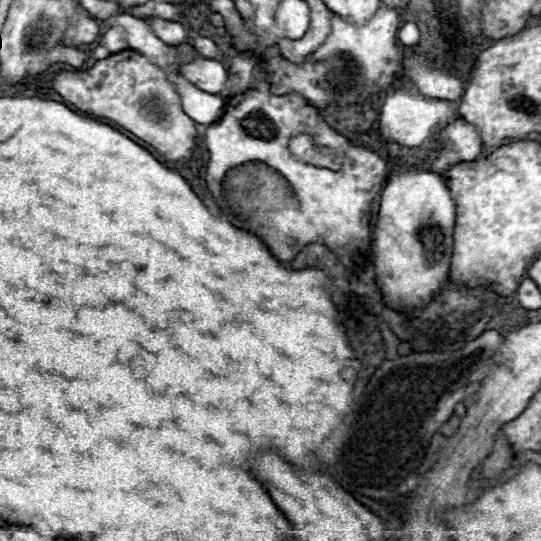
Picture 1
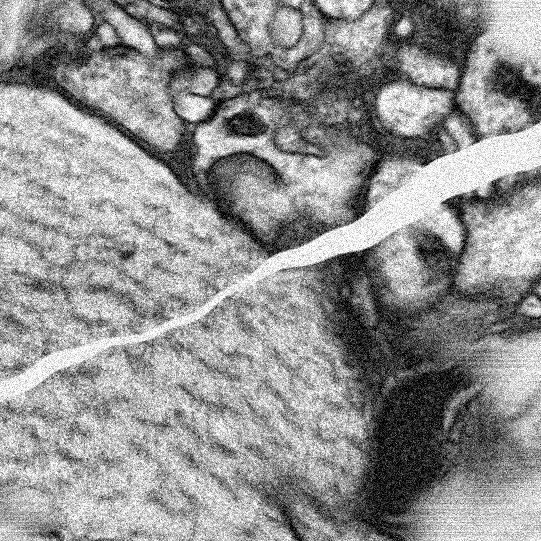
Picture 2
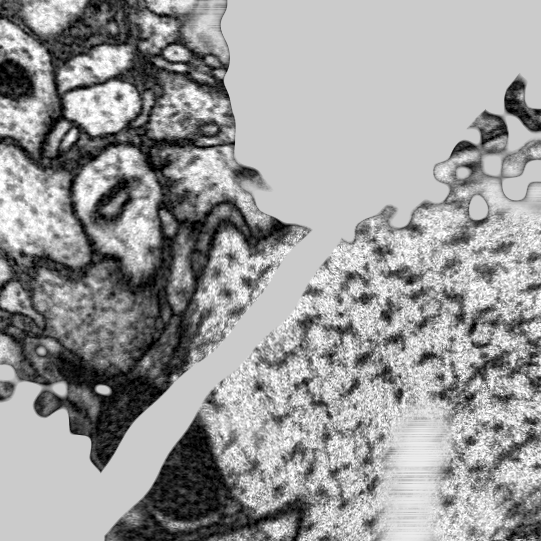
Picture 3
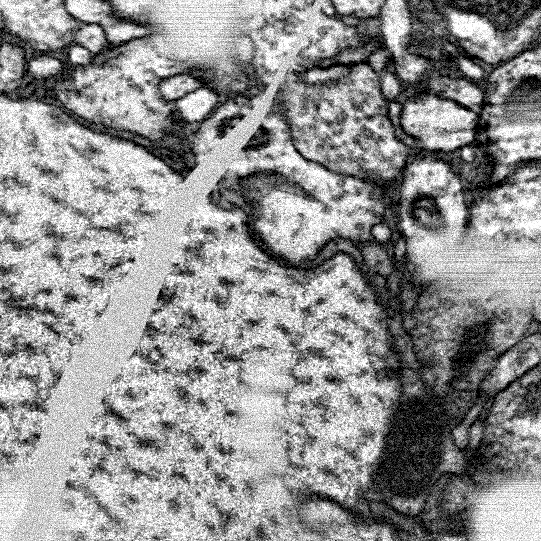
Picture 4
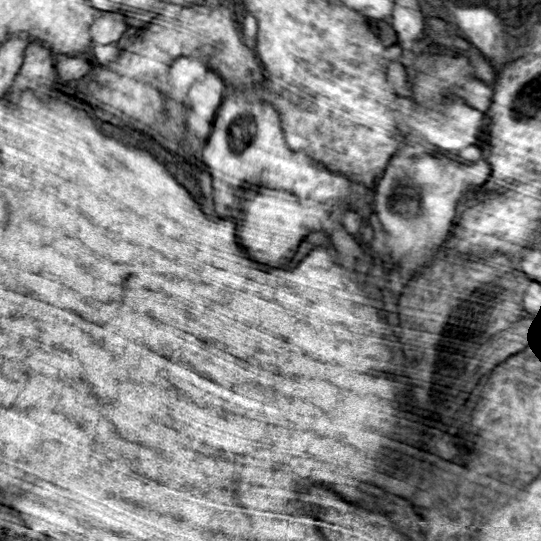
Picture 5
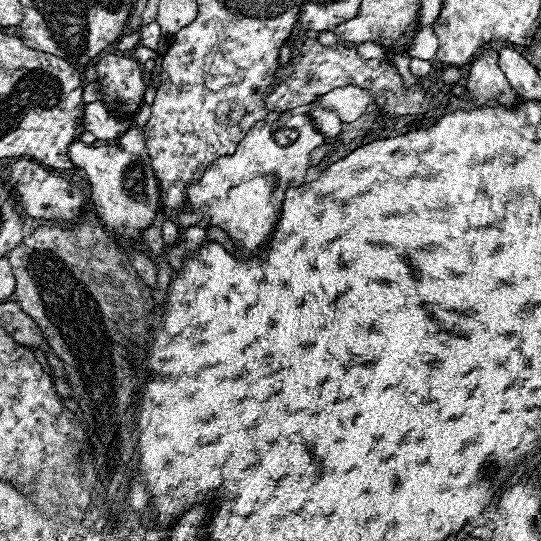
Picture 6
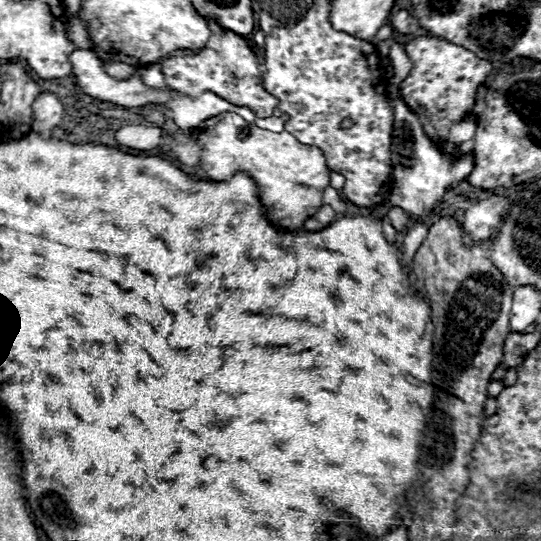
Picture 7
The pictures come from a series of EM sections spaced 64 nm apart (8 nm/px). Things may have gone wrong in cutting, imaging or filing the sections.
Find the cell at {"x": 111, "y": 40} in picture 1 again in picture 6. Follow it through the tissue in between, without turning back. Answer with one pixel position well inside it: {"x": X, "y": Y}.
{"x": 423, "y": 44}

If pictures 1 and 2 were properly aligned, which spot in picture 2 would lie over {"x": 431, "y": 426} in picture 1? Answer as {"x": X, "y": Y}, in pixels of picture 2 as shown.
{"x": 439, "y": 435}

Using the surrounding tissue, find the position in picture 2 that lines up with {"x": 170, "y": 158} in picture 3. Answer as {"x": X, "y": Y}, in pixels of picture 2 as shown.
{"x": 354, "y": 166}

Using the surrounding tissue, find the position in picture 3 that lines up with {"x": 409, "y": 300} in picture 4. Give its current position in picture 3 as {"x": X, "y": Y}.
{"x": 155, "y": 285}

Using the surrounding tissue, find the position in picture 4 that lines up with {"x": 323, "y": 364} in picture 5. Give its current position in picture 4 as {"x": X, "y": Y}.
{"x": 335, "y": 361}

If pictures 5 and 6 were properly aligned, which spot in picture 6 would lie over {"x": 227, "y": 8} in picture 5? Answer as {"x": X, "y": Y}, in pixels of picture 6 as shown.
{"x": 311, "y": 44}

